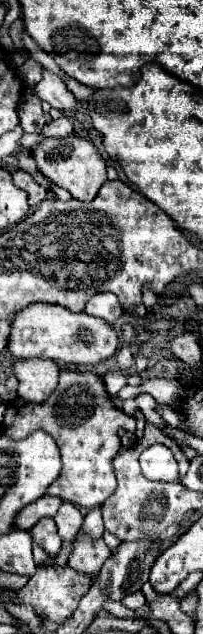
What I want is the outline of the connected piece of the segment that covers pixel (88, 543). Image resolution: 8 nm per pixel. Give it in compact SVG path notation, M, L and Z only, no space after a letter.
M84 536L84 540L78 540L74 544L68 566L84 576L96 576L104 566L104 562L108 560L108 556L110 556L110 550L106 548L102 538L88 540L88 536Z

